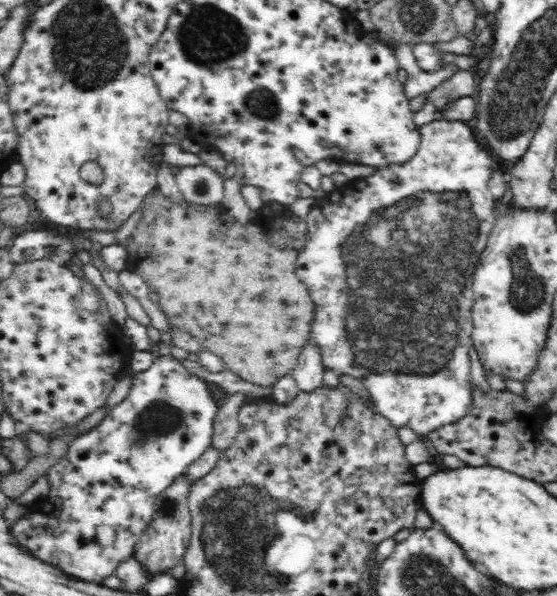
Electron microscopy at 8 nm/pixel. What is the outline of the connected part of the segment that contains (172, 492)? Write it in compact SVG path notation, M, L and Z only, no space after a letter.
M185 475L177 477L173 484L158 495L159 510L154 512L153 520L145 534L141 535L140 541L134 548L135 559L143 565L148 576L159 572L169 572L176 564L183 563L185 550L189 546L191 538L192 514L188 508L188 496L192 481Z

